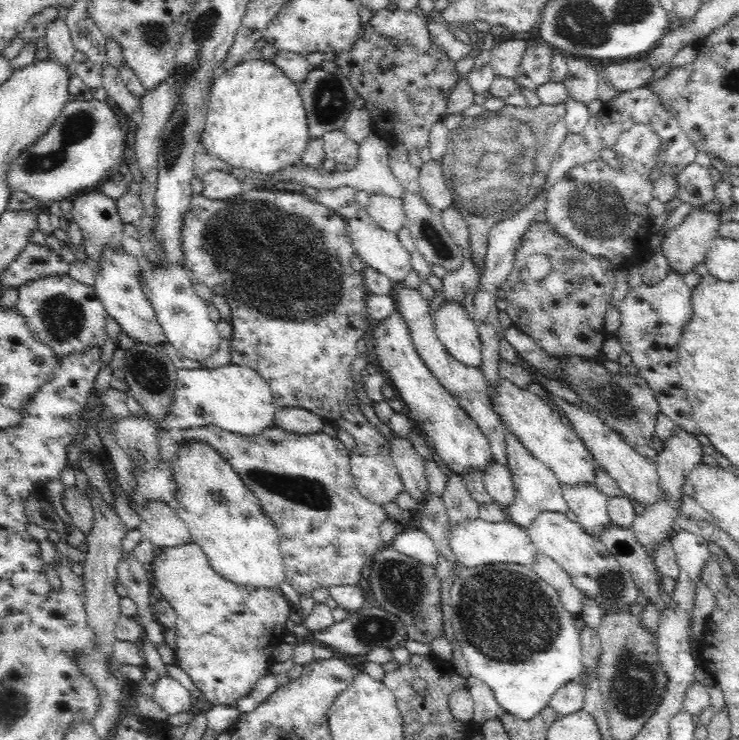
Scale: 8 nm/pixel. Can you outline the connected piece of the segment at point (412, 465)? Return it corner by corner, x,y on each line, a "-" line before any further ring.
393,436
389,443
396,471
403,488
416,502
424,506
429,483
425,478
425,466
420,454
408,441

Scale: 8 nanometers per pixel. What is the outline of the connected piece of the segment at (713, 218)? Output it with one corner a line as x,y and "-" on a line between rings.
692,211
680,225
670,229
661,244
669,269
685,277
704,262
708,249
718,236
718,214

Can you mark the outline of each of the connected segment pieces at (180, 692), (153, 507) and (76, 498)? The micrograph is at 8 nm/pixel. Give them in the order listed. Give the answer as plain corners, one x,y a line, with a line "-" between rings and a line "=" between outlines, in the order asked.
159,677
155,685
153,700
162,708
167,716
180,716
188,714
190,708
199,706
196,700
192,700
190,691
172,677
=
152,503
137,512
141,523
138,530
155,547
181,547
192,542
185,522
162,503
=
78,487
65,490
63,506
71,516
73,524
86,535
93,531
96,516
92,500

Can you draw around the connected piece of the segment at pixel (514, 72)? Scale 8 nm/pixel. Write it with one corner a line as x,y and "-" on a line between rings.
510,39
496,44
489,60
495,76
515,80
523,69
522,61
528,47
529,44
522,39

